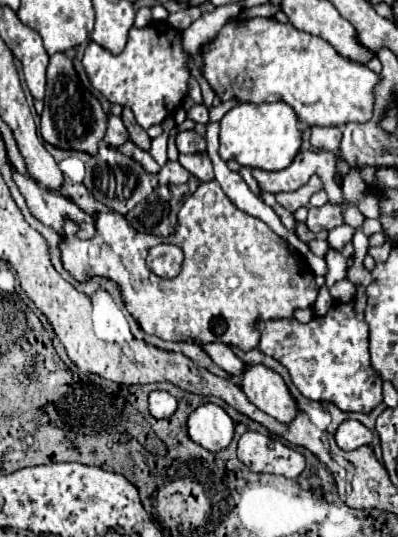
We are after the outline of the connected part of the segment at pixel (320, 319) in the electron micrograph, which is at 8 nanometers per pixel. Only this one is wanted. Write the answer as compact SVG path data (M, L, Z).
M356 286L358 292L348 304L334 304L326 316L314 316L308 324L296 320L258 320L254 328L260 332L260 352L278 360L290 372L294 386L302 392L304 398L316 402L332 402L342 412L372 412L382 402L382 378L374 372L368 352L368 326L358 326L364 322L366 294L362 286Z

